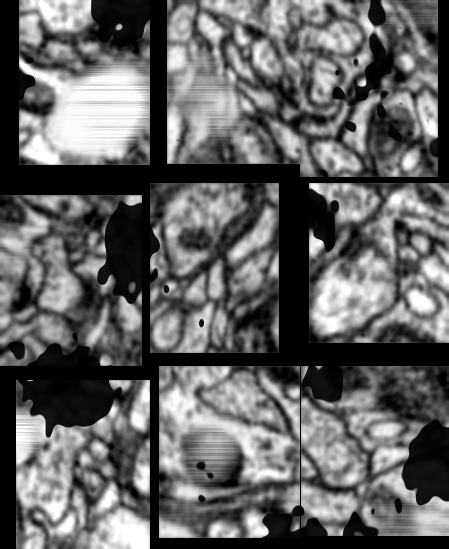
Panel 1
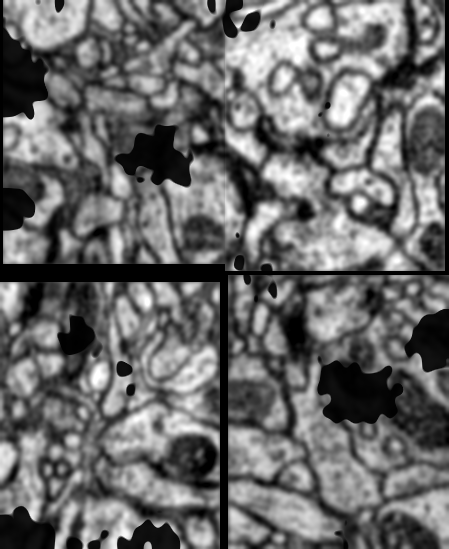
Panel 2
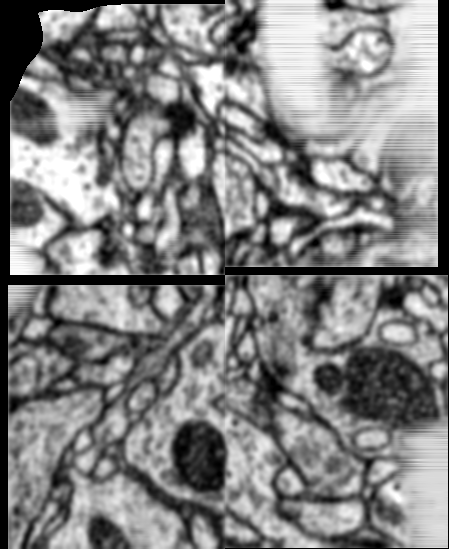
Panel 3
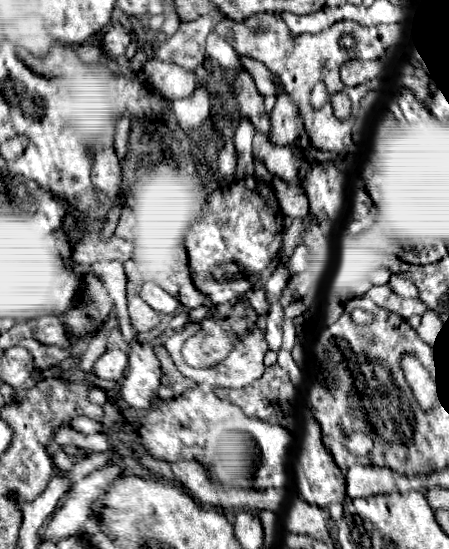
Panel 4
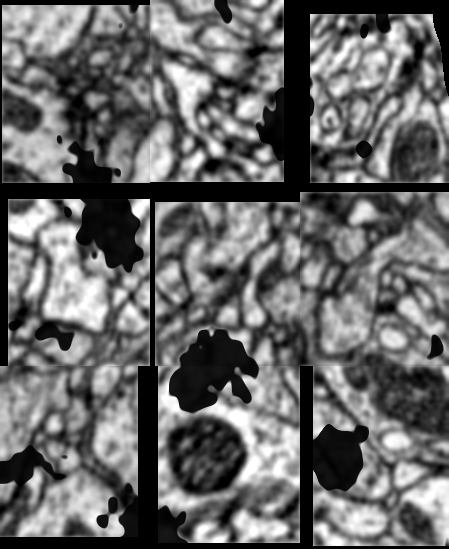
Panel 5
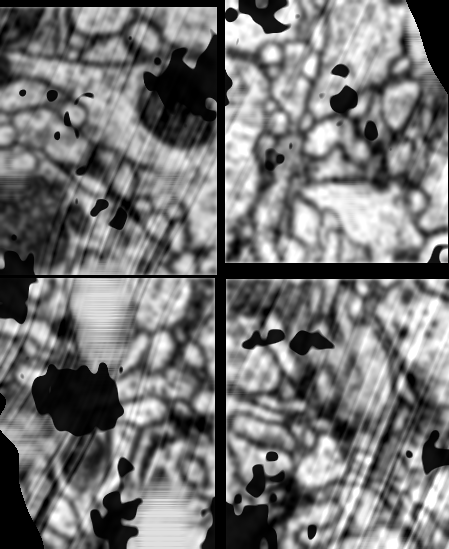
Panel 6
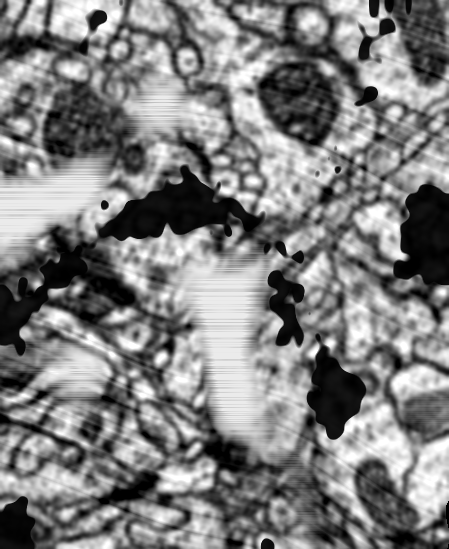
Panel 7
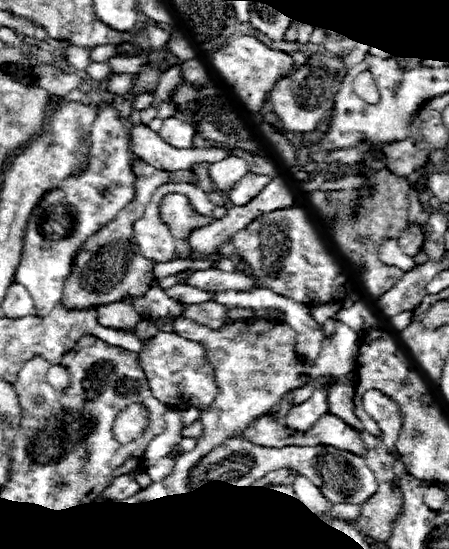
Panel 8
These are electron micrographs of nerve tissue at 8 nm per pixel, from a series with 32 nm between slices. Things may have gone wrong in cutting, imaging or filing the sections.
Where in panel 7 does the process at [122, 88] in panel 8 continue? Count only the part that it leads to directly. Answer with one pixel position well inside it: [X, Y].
[416, 139]

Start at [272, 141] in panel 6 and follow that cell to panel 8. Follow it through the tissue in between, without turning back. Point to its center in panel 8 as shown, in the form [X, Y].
[109, 266]

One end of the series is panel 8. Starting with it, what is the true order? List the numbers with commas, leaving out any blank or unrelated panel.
8, 2, 4, 1, 5, 3, 6, 7

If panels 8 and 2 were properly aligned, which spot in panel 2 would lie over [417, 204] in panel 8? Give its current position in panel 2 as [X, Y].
[109, 81]

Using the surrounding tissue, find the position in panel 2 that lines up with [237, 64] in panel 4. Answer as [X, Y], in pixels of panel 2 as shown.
[205, 64]

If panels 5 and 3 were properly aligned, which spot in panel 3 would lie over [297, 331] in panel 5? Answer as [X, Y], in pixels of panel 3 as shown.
[277, 319]

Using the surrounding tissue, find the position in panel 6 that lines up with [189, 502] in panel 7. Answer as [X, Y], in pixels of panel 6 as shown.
[335, 490]

